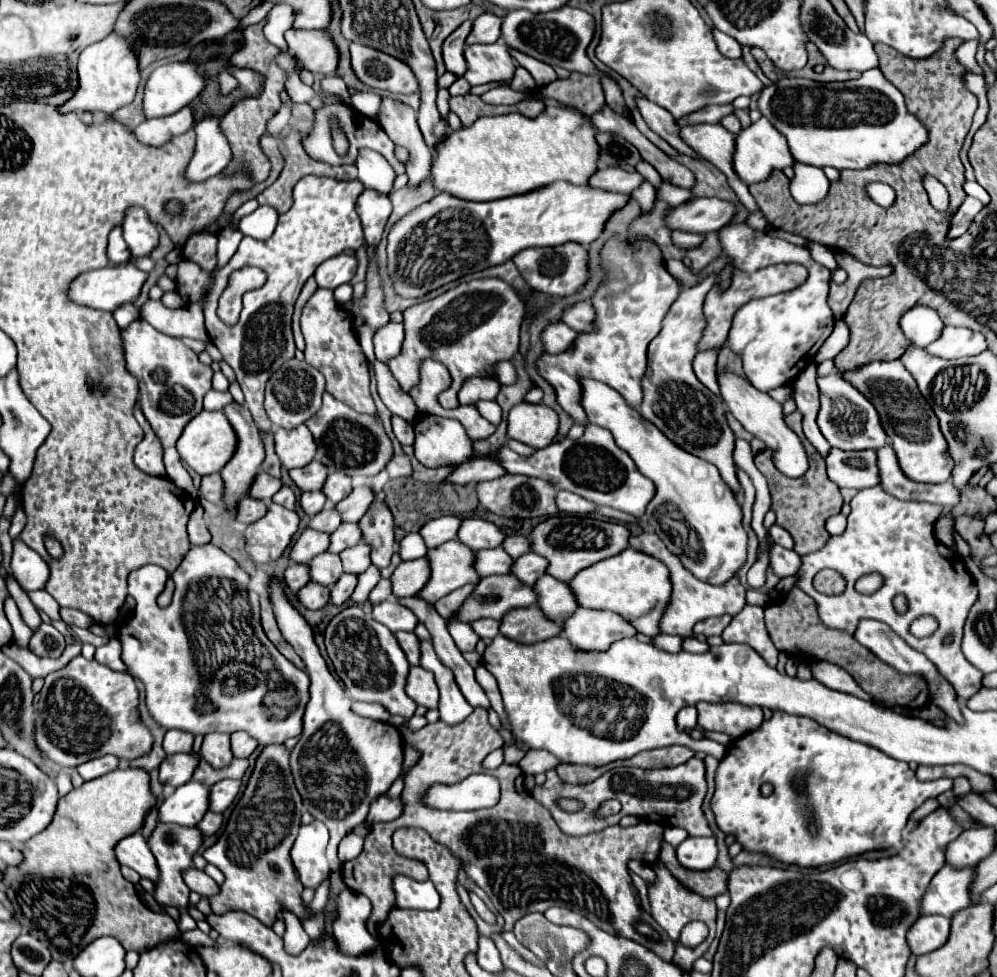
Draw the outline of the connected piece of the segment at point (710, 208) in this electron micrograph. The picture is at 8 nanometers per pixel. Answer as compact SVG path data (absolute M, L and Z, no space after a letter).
M692 199L680 207L674 207L666 221L670 229L682 229L690 233L710 233L726 227L736 215L736 205L722 199Z

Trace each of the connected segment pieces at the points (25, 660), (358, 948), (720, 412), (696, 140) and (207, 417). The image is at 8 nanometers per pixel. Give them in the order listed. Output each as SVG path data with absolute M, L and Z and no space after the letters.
M76 641L74 645L68 645L68 647L64 649L64 653L62 653L58 659L38 657L38 655L34 655L28 647L18 647L16 643L6 645L2 651L4 651L10 659L18 661L18 663L32 675L32 679L36 679L36 677L46 677L48 673L62 669L72 657L78 656L78 653L82 651L82 643Z
M344 889L338 895L338 919L334 923L334 937L344 953L360 955L376 947L376 939L366 931L370 911L372 907L364 895L350 889Z
M708 275L694 287L682 289L680 297L670 307L660 333L656 339L652 339L648 347L648 375L642 381L644 387L644 401L640 407L640 413L646 419L652 419L668 439L672 439L676 445L684 447L684 451L702 457L710 463L714 463L726 481L726 485L738 493L740 483L736 479L736 465L732 459L734 451L734 433L726 423L722 399L714 395L708 387L704 387L694 369L692 361L698 353L698 343L702 339L702 333L706 329L706 317L704 317L704 299L706 293L716 285L718 275Z
M698 123L698 125L686 125L682 129L682 137L686 143L696 149L706 161L710 161L714 167L718 167L726 177L730 187L736 191L740 203L750 211L759 211L754 197L750 194L749 185L740 181L734 167L732 167L732 155L736 145L736 135L730 133L720 123Z
M202 411L196 415L184 429L182 437L178 439L178 453L182 461L186 461L198 475L210 475L220 473L222 467L232 459L238 445L238 437L230 421L222 411Z

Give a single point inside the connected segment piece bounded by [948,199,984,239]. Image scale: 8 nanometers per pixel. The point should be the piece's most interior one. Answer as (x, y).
(961, 220)

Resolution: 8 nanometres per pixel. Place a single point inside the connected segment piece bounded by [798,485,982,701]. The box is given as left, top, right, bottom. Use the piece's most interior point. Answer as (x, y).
(896, 538)

